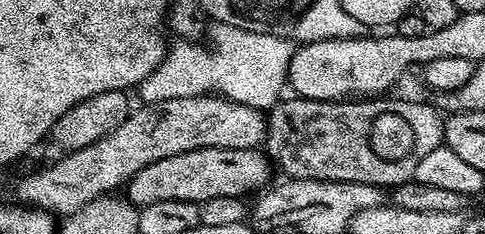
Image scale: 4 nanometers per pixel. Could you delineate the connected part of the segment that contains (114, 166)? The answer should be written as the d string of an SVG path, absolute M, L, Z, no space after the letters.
M216 93L195 97L171 97L171 101L145 103L138 111L137 108L130 110L129 116L110 135L95 141L95 145L87 145L78 151L62 154L62 159L51 164L46 171L27 176L17 187L16 202L26 207L37 207L54 217L64 217L75 213L75 209L83 209L83 205L87 201L95 201L95 197L124 188L135 173L155 161L163 161L163 157L175 157L179 153L191 153L191 149L212 147L252 151L260 148L264 139L267 139L267 115L262 108L248 107Z

